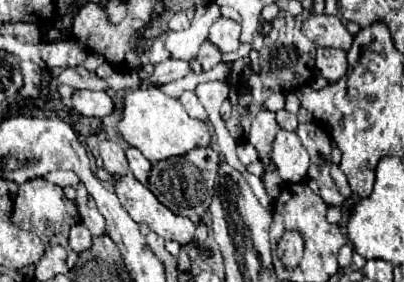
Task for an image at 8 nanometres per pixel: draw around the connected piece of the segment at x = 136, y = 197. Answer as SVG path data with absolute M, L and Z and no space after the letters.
M123 176L117 180L117 198L135 222L145 222L151 232L161 238L175 240L181 246L195 240L195 224L163 206L135 176Z

